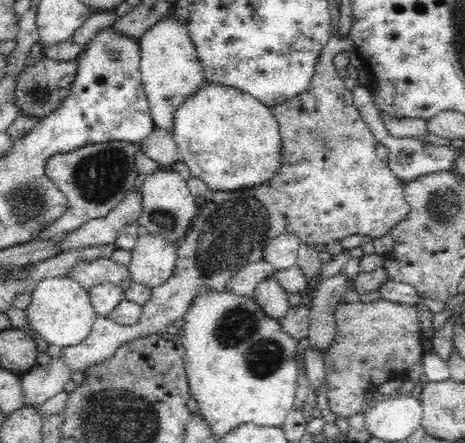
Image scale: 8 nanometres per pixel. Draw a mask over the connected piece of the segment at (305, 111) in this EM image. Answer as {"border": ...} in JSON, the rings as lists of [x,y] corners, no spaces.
{"border":[[[334,36],[321,51],[317,72],[308,91],[288,103],[275,105],[270,109],[277,122],[280,137],[279,156],[281,156],[281,163],[273,176],[262,184],[258,183],[239,191],[207,188],[204,193],[205,206],[197,213],[185,237],[178,244],[175,273],[165,283],[151,288],[152,299],[142,306],[142,314],[137,323],[128,327],[118,327],[111,316],[96,316],[90,334],[81,343],[62,347],[61,355],[53,356],[47,365],[43,367],[35,365],[27,372],[21,373],[23,404],[39,406],[46,402],[65,389],[65,383],[73,379],[73,373],[85,372],[89,367],[111,359],[123,343],[131,343],[147,335],[164,335],[168,325],[177,319],[182,319],[187,313],[203,286],[209,286],[217,291],[225,290],[231,279],[239,273],[239,269],[248,263],[260,260],[263,248],[278,235],[291,232],[299,236],[302,242],[315,245],[326,244],[334,239],[341,240],[346,235],[353,234],[367,236],[372,241],[375,237],[387,234],[407,215],[409,205],[404,194],[405,182],[401,178],[396,178],[388,163],[383,163],[379,159],[376,148],[377,138],[373,135],[369,124],[363,120],[359,109],[355,108],[350,90],[335,74],[335,55],[344,50],[354,51],[351,40],[347,36],[343,38]]]}

